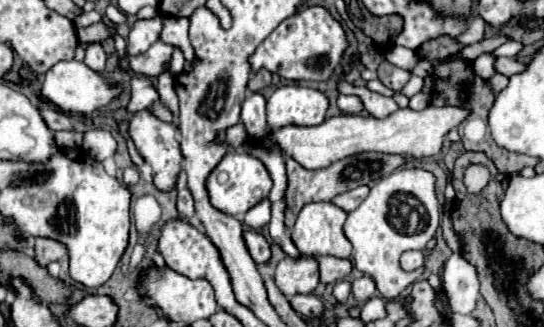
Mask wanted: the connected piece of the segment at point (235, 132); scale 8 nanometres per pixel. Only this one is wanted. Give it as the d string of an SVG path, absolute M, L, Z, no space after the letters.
M237 123L235 127L227 129L223 137L219 137L219 141L227 143L229 147L237 147L237 145L243 145L247 141L247 131L243 127L243 123Z

